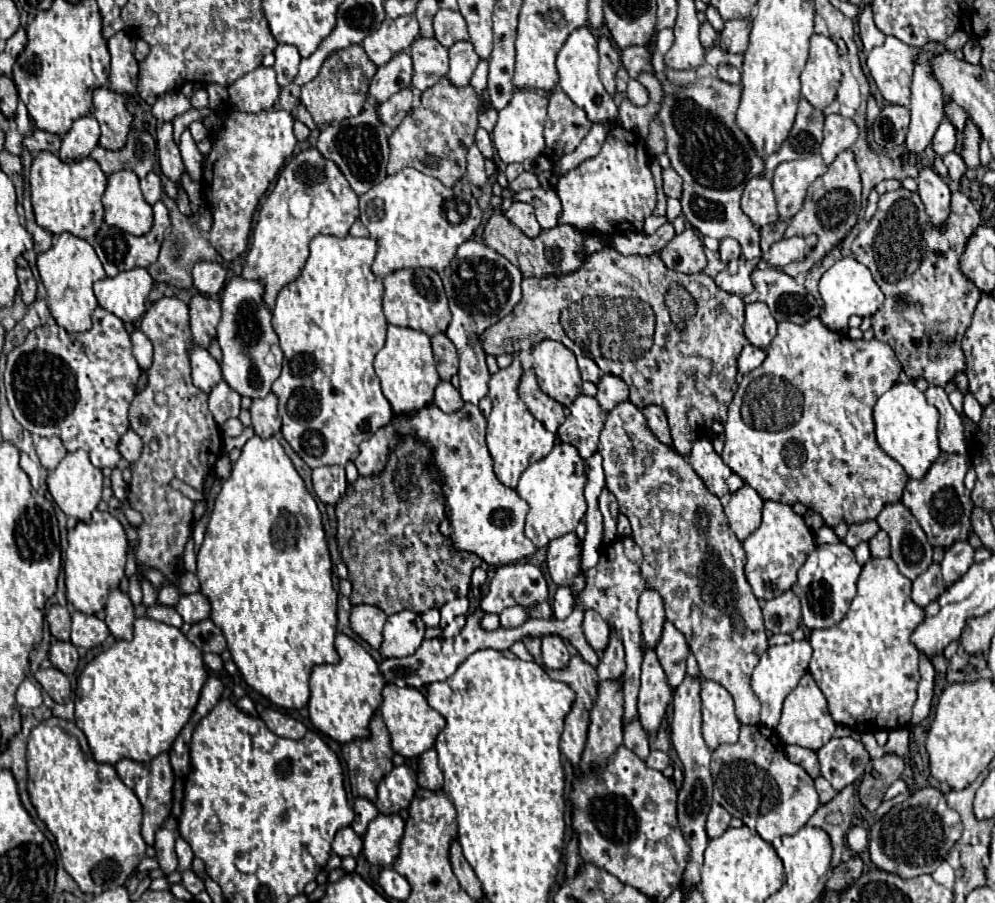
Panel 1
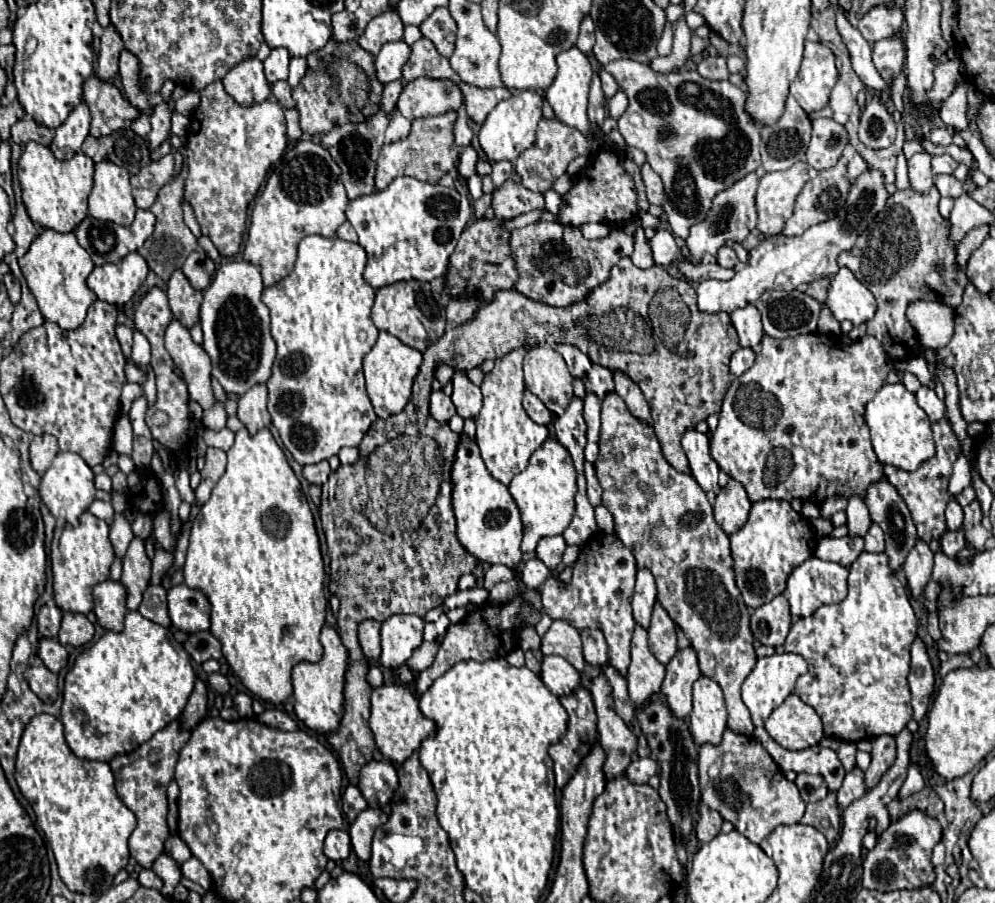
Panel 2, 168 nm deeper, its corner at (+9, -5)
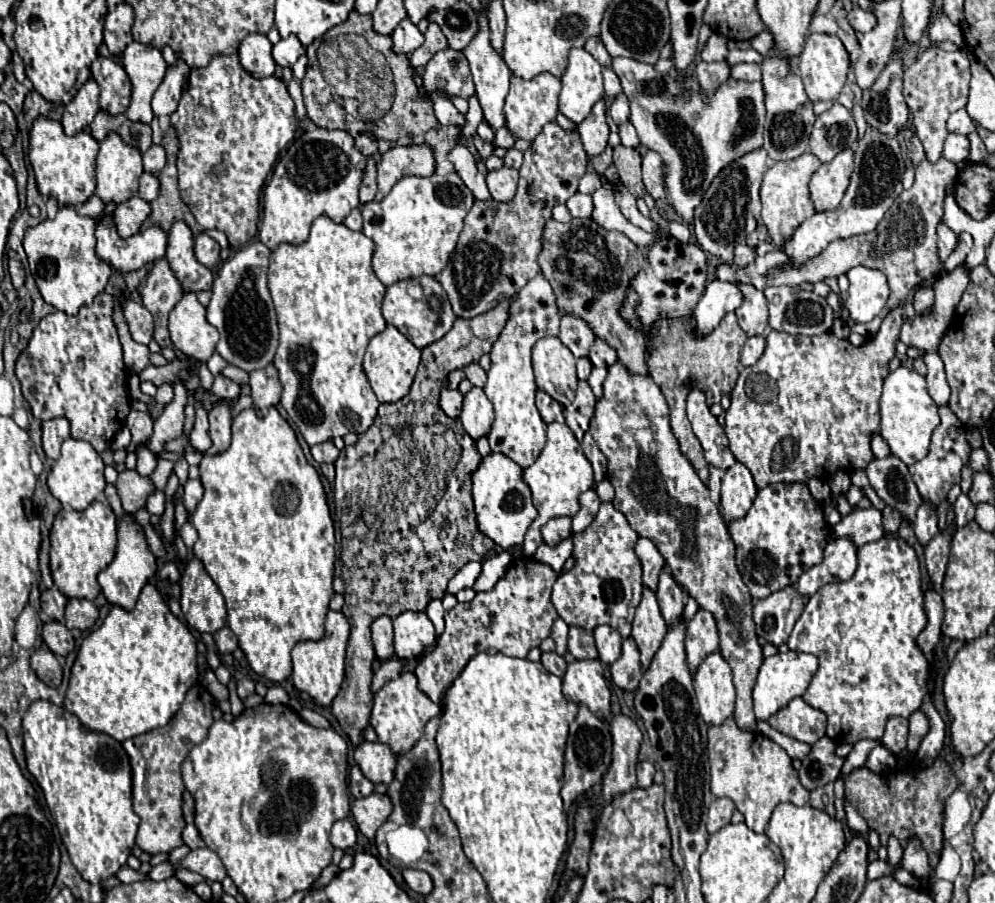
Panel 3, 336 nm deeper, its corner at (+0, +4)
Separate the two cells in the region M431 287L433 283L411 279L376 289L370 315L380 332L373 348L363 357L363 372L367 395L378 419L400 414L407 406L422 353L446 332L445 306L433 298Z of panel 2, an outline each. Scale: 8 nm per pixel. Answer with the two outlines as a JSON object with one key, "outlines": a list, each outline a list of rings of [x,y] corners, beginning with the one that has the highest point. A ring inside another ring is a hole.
{"outlines":[[[[403,280],[376,289],[376,296],[370,315],[371,321],[379,331],[389,332],[399,338],[406,346],[423,353],[439,340],[447,329],[445,306],[433,298],[433,283],[422,280]]],[[[379,332],[377,342],[363,357],[367,395],[378,419],[387,419],[395,414],[400,414],[407,406],[413,393],[414,378],[417,377],[422,361],[423,354],[419,350],[406,346],[389,332]]]]}

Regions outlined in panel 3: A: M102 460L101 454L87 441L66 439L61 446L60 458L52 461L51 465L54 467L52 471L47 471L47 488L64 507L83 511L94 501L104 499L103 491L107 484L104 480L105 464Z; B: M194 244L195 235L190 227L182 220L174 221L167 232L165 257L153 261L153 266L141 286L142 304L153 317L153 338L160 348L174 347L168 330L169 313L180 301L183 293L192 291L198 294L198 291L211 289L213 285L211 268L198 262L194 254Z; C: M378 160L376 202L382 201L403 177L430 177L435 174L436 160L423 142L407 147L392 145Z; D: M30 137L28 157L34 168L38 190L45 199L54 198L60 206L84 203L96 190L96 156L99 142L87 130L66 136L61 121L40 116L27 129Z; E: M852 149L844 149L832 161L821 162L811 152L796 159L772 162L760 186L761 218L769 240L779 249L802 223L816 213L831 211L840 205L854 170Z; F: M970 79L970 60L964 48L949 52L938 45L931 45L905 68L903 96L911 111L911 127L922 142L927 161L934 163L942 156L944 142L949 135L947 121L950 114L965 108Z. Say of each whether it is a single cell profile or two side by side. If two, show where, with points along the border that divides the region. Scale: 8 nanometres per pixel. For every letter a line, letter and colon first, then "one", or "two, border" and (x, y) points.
A: one
B: two, border (165, 256), (174, 276), (185, 290)
C: one
D: one
E: two, border (822, 162), (811, 175), (808, 184), (810, 199), (817, 212)
F: one

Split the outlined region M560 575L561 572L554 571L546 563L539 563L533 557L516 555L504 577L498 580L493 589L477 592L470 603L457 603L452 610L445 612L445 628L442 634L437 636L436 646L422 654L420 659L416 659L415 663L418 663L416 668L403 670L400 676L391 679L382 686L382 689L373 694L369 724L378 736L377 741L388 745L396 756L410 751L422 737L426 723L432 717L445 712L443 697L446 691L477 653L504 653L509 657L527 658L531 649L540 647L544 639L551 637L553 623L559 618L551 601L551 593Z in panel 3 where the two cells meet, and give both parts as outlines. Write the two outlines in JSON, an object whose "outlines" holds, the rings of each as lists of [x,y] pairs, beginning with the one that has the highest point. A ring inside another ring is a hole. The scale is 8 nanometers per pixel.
{"outlines":[[[[516,555],[504,577],[498,580],[490,591],[477,592],[469,603],[457,603],[456,606],[445,612],[445,628],[441,635],[437,636],[436,646],[425,652],[416,659],[416,668],[412,671],[416,674],[420,690],[426,693],[432,701],[435,701],[445,712],[443,697],[451,687],[452,682],[459,677],[460,673],[470,659],[477,653],[488,652],[489,654],[504,653],[509,657],[527,658],[528,652],[533,648],[540,647],[540,643],[547,637],[551,637],[553,623],[559,618],[558,613],[551,601],[553,585],[561,572],[554,571],[550,565],[539,563],[533,557]]],[[[407,668],[400,672],[400,676],[391,679],[373,694],[369,724],[378,736],[377,741],[388,745],[392,753],[398,756],[414,747],[422,737],[426,723],[438,714],[442,714],[440,706],[420,690],[416,674],[412,669]]]]}

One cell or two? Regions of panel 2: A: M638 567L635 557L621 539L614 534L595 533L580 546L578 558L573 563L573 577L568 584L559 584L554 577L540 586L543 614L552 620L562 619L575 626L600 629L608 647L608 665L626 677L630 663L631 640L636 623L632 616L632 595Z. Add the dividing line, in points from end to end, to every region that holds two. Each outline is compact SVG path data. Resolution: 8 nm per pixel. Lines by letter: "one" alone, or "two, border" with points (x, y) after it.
A: one

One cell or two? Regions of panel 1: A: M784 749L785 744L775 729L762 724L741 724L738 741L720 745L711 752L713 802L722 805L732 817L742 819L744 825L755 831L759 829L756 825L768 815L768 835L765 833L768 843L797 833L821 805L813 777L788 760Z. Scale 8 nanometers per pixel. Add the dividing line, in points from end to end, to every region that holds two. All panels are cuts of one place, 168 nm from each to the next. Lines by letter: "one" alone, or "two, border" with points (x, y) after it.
A: one

